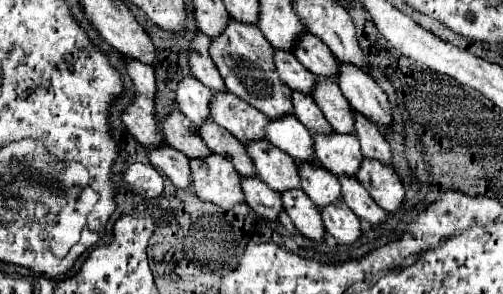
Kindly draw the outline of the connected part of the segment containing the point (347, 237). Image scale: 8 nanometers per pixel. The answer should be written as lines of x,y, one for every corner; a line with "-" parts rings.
340,201
338,205
322,207
320,215
322,215
322,221
326,225
326,231
330,235
334,235
334,239
342,245
354,243
362,235
358,217
354,215
352,209
348,209
348,205
344,201

